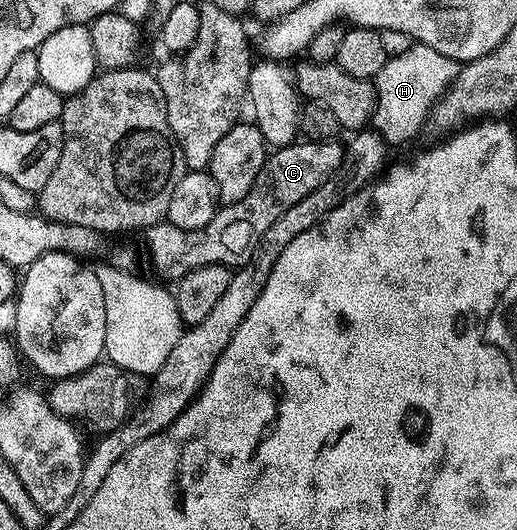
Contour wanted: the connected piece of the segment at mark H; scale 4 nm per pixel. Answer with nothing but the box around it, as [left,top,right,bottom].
[371,42,460,146]

